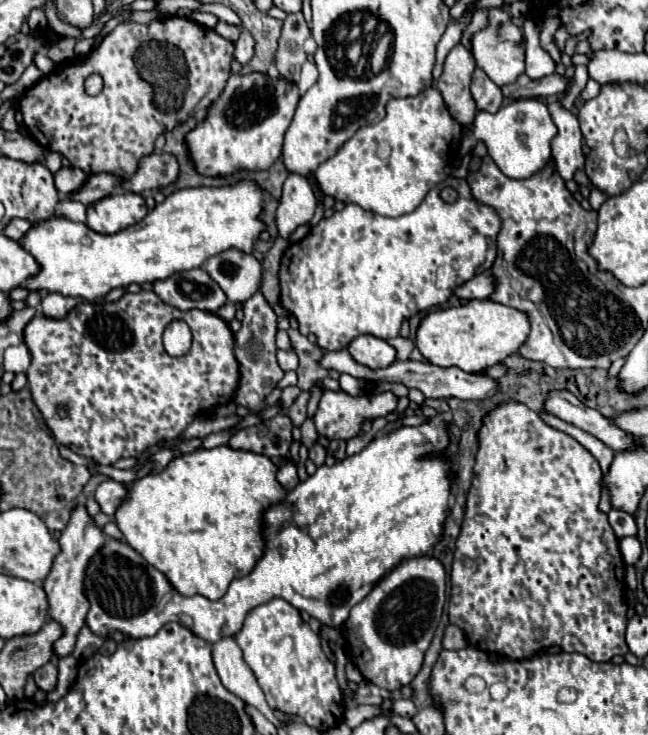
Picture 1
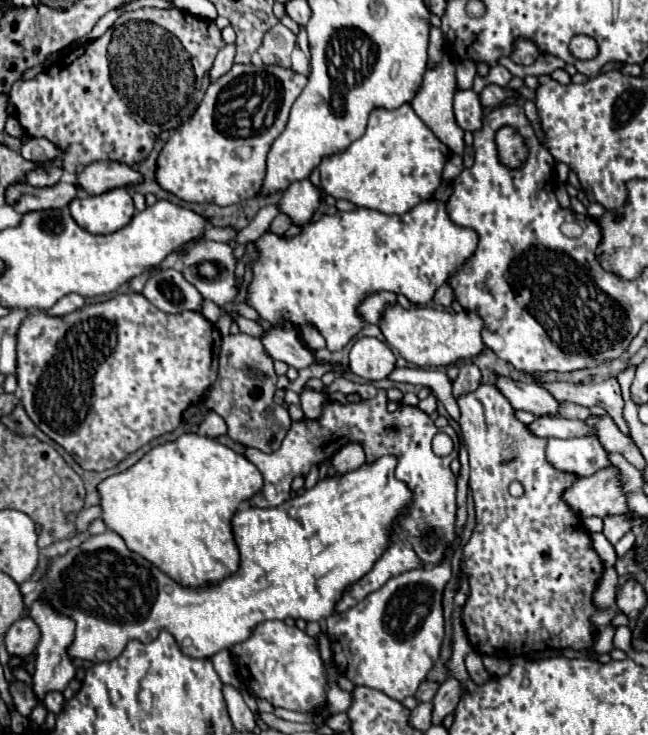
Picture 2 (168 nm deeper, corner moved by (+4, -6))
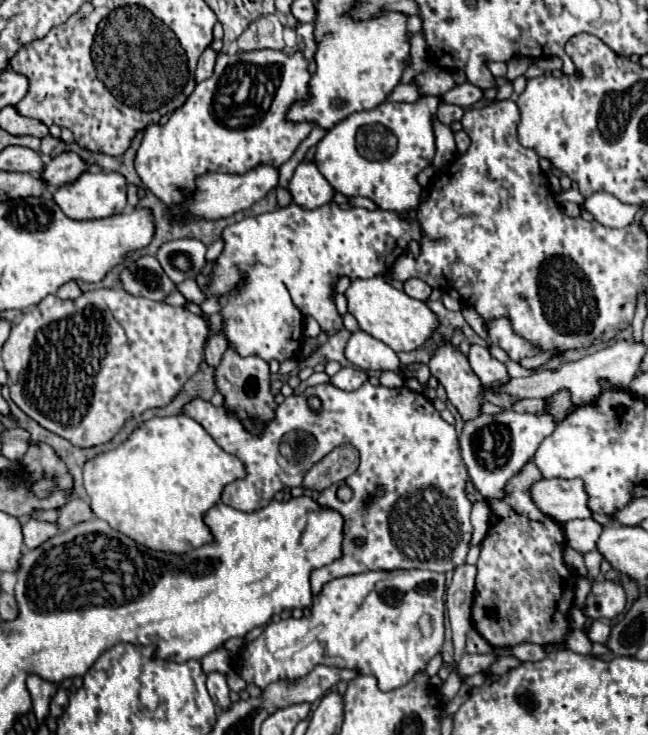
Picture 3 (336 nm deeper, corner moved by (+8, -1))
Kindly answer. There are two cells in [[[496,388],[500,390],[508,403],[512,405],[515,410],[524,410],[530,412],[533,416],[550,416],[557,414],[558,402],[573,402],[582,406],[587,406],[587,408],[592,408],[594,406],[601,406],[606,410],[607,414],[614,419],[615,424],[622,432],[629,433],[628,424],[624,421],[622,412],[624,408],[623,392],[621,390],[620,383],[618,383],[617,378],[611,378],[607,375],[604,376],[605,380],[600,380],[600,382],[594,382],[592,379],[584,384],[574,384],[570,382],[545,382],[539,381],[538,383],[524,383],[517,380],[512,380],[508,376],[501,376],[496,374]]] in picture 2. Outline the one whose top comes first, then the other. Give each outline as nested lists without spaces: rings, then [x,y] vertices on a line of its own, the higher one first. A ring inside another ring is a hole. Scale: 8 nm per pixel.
[[[496,374],[496,388],[500,390],[515,410],[530,412],[533,416],[557,414],[558,402],[550,392],[537,383],[524,383],[508,376]]]
[[[604,376],[605,380],[594,382],[592,379],[584,384],[570,382],[545,382],[537,384],[545,388],[556,400],[573,402],[587,408],[601,406],[607,414],[614,419],[615,424],[622,432],[629,433],[628,424],[624,421],[622,412],[624,408],[623,392],[617,378]]]

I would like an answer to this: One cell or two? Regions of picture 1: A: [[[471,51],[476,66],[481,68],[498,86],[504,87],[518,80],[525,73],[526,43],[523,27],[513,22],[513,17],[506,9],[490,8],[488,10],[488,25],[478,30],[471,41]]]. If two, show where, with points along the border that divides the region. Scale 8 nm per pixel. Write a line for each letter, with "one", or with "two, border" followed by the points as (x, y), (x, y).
A: one

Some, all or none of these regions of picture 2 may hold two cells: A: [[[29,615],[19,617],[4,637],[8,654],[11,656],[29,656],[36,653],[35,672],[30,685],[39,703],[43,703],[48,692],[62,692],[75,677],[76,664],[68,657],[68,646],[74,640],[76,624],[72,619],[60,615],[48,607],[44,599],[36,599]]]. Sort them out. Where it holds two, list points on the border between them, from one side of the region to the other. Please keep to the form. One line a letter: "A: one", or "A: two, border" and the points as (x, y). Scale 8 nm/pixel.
A: two, border (29, 614), (35, 621), (40, 633), (35, 652)

